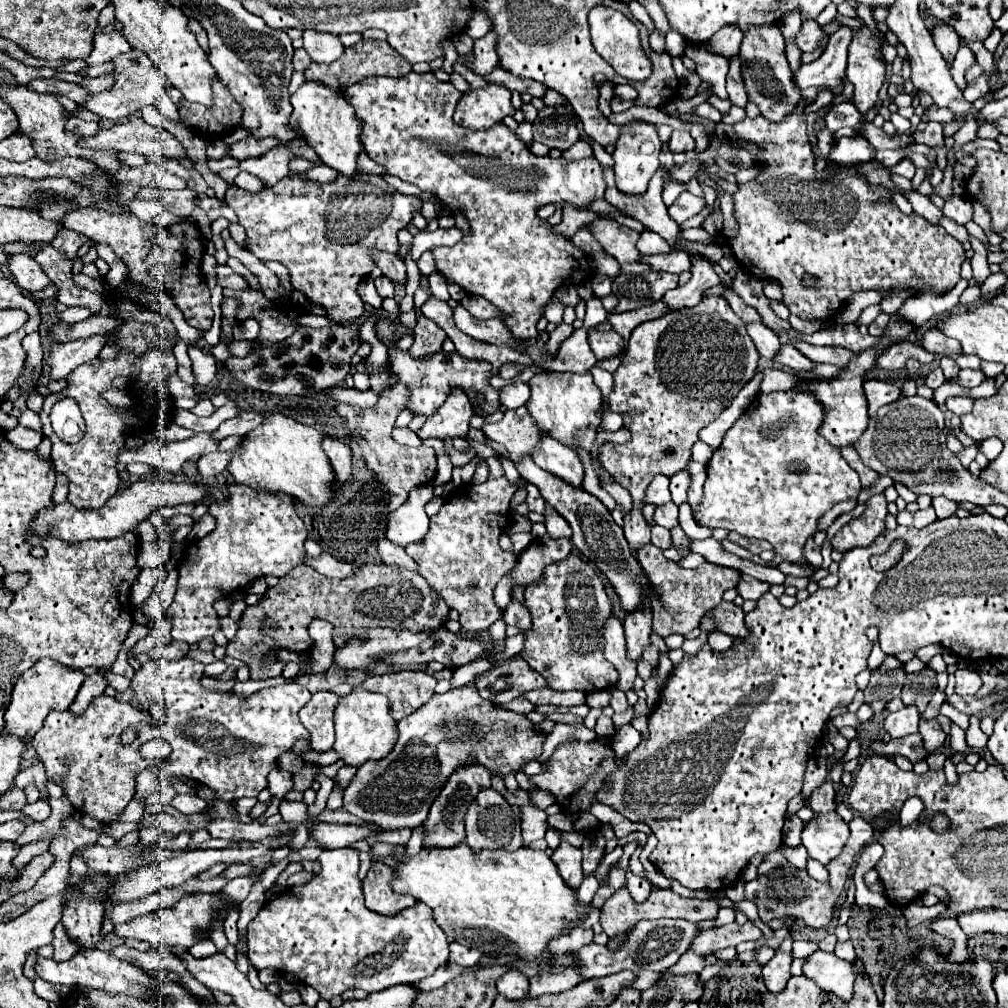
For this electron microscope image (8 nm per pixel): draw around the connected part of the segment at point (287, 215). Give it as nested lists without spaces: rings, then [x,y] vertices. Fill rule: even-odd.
[[[287,176],[277,186],[265,188],[257,194],[235,190],[231,186],[225,196],[227,206],[231,206],[239,218],[239,224],[247,232],[247,250],[253,252],[259,260],[275,260],[291,270],[291,288],[305,294],[315,306],[321,306],[327,312],[329,320],[347,322],[361,318],[365,308],[357,294],[359,282],[375,268],[375,260],[371,260],[373,250],[397,254],[399,242],[397,232],[405,228],[415,212],[419,210],[419,200],[405,196],[393,190],[383,176],[341,176],[329,184],[319,184],[307,178]]]

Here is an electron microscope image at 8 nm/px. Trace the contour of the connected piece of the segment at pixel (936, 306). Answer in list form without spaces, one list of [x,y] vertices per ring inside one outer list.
[[[959,280],[959,284],[949,290],[947,294],[931,294],[931,292],[925,292],[925,294],[917,294],[915,298],[911,296],[899,310],[899,314],[903,314],[907,320],[913,320],[915,326],[921,326],[923,322],[935,318],[935,316],[943,316],[947,312],[951,312],[957,302],[959,302],[959,296],[963,294],[963,290],[969,286],[967,280]]]

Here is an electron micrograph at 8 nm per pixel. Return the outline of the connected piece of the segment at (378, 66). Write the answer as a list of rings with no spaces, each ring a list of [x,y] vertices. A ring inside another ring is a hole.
[[[361,40],[355,46],[345,48],[345,52],[341,54],[341,58],[337,58],[331,64],[317,64],[311,62],[309,68],[305,70],[305,78],[317,78],[321,84],[335,88],[335,90],[343,90],[345,86],[367,78],[367,76],[405,76],[411,72],[411,64],[397,54],[397,50],[393,50],[387,42],[383,40]]]

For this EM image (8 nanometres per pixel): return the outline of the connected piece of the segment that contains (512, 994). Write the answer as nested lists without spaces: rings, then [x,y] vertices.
[[[509,968],[509,970],[497,980],[497,990],[499,990],[499,994],[503,994],[505,998],[527,998],[529,980],[527,980],[527,976],[525,976],[521,970]]]

